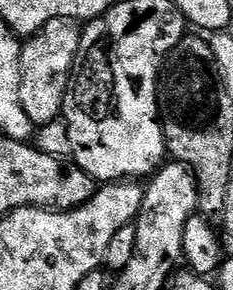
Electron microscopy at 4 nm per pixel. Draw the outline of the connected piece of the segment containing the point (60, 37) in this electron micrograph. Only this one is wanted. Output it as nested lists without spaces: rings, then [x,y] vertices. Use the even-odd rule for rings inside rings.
[[[73,18],[49,20],[36,34],[22,43],[19,51],[21,88],[19,99],[25,108],[25,116],[36,127],[42,128],[62,115],[67,86],[71,82],[71,70],[81,44],[83,26]]]

